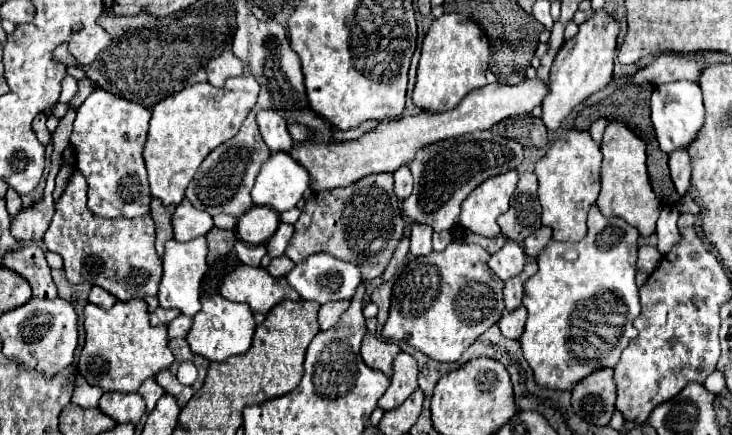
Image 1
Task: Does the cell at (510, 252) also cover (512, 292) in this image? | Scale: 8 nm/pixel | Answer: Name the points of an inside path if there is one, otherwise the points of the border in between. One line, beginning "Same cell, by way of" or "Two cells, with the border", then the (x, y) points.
Two cells, with the border (505, 281), (509, 280), (510, 278), (518, 276), (518, 274), (520, 274), (520, 272), (524, 269), (527, 259)

